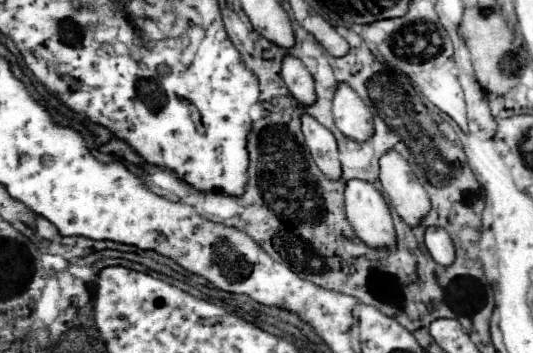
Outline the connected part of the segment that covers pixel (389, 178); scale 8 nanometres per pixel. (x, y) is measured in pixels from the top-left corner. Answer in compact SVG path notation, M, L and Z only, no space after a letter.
M388 150L380 158L380 182L406 224L416 226L430 212L430 198L400 152Z

